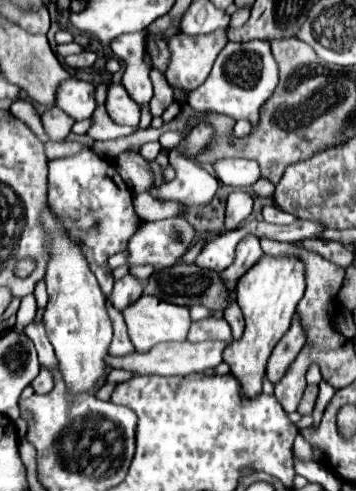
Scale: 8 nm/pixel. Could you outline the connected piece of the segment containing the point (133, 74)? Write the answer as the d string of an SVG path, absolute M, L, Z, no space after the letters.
M147 30L121 34L113 40L111 50L117 58L123 60L123 80L121 84L129 92L129 96L137 102L149 102L153 96L153 82L149 78L151 66L145 62L147 54Z

